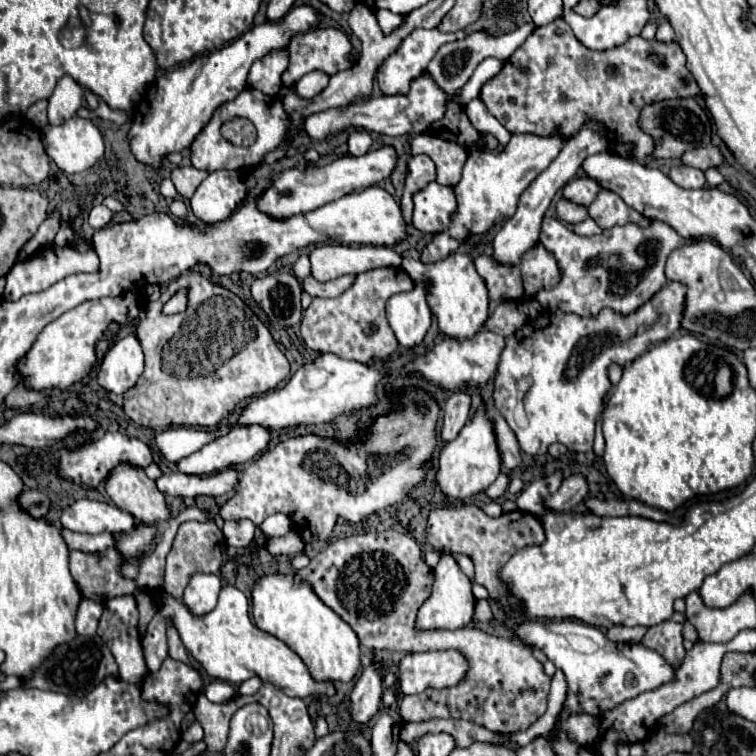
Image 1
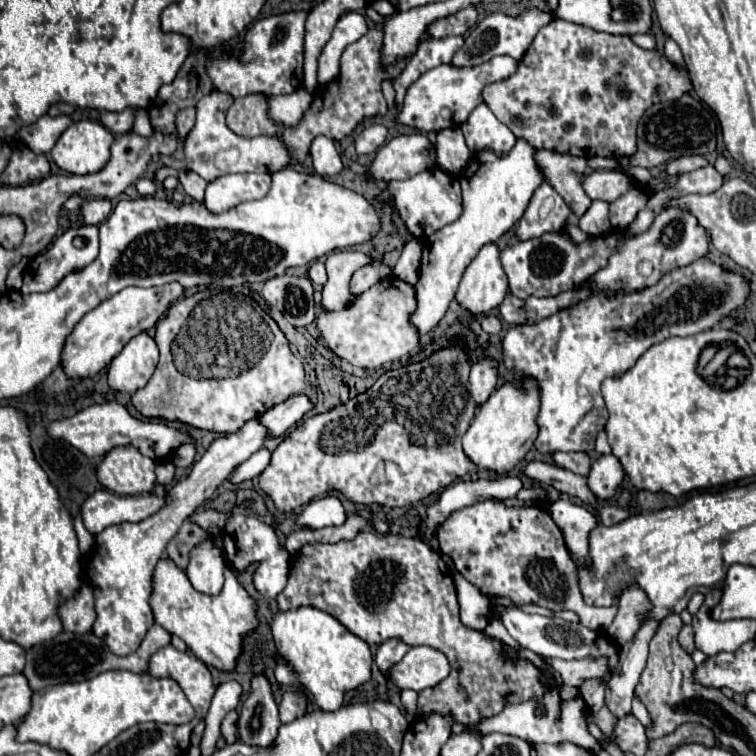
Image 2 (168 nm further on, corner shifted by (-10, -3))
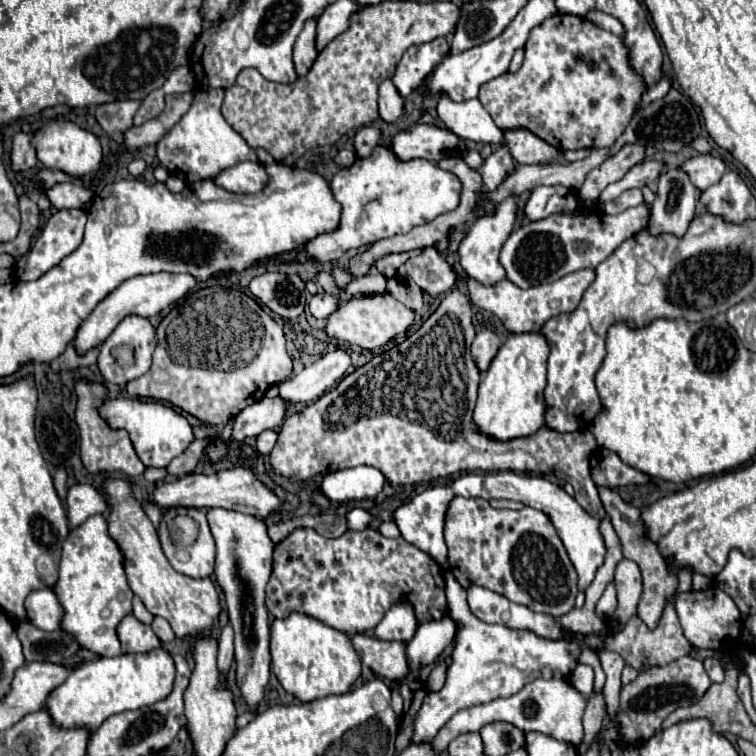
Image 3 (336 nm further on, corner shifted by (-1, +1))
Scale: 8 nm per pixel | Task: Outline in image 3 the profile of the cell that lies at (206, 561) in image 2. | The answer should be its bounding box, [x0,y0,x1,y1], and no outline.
[160,508,214,578]

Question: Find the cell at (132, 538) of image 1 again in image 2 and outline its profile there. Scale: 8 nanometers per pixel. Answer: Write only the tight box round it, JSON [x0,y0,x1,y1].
[81,418,267,654]

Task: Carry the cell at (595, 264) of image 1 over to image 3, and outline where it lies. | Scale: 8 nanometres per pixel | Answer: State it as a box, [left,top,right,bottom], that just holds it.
[648,168,696,238]

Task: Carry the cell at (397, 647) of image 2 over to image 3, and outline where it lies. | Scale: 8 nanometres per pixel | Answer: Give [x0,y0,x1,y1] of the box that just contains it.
[374,606,416,640]

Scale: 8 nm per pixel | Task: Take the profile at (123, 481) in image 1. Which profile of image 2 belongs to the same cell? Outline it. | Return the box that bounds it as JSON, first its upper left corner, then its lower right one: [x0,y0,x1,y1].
[95,446,155,494]

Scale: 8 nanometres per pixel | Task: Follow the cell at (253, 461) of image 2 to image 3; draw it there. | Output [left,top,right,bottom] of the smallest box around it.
[256,430,278,456]

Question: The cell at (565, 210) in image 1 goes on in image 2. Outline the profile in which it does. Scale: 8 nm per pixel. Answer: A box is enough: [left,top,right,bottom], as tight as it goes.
[535,150,591,216]

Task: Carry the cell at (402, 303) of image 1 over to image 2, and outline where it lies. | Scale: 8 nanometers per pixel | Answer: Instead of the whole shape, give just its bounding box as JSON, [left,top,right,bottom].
[411,140,543,334]

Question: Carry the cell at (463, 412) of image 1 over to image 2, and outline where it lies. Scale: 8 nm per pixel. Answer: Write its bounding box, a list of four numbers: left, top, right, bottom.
[469,356,499,406]

